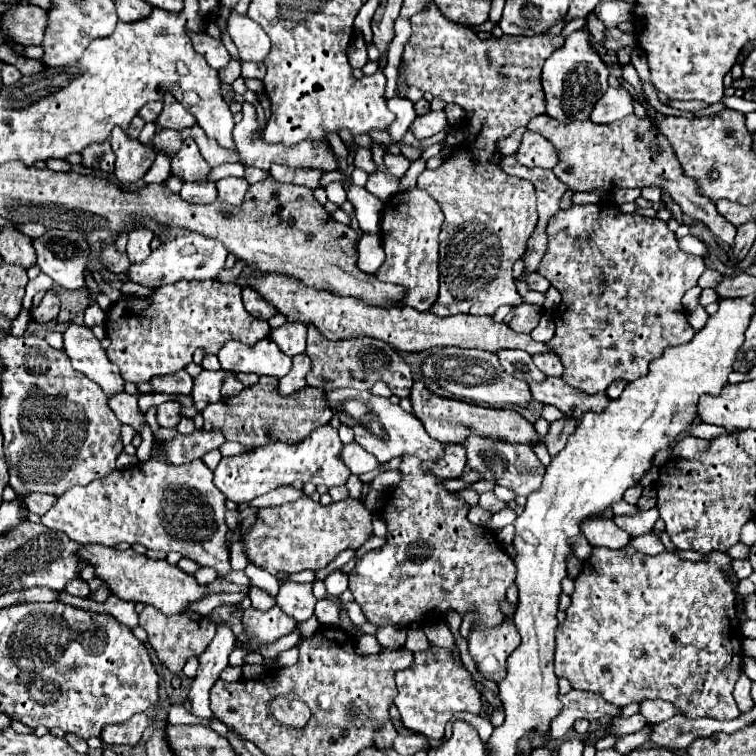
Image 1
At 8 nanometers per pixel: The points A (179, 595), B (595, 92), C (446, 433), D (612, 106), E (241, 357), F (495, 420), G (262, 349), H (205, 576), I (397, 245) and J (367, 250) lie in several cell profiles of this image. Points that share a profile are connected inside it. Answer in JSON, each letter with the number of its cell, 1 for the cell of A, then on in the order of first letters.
{"A":1,"B":2,"C":3,"D":4,"E":5,"F":3,"G":5,"H":6,"I":7,"J":8}

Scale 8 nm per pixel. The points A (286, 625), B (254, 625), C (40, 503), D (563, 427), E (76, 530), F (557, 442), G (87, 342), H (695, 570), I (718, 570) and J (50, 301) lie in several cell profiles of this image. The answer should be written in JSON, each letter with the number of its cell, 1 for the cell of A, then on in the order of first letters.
{"A":1,"B":1,"C":2,"D":3,"E":4,"F":3,"G":5,"H":6,"I":6,"J":7}

